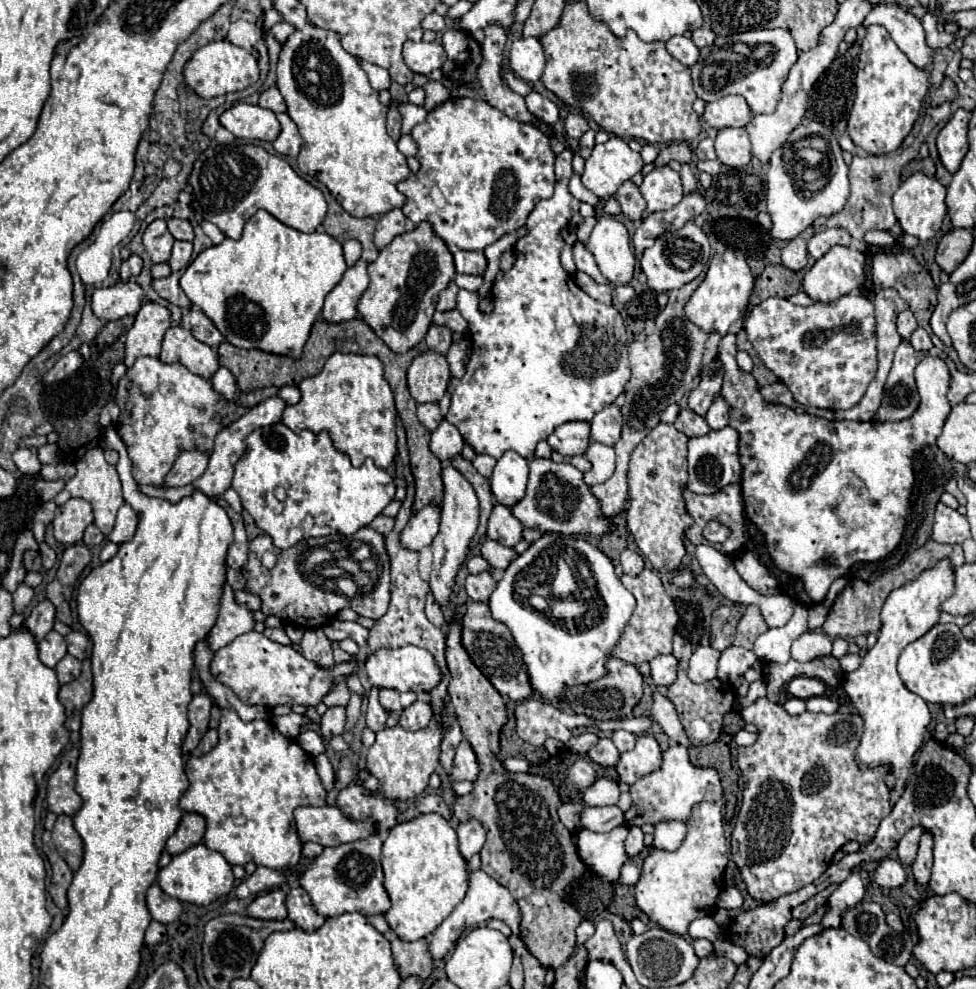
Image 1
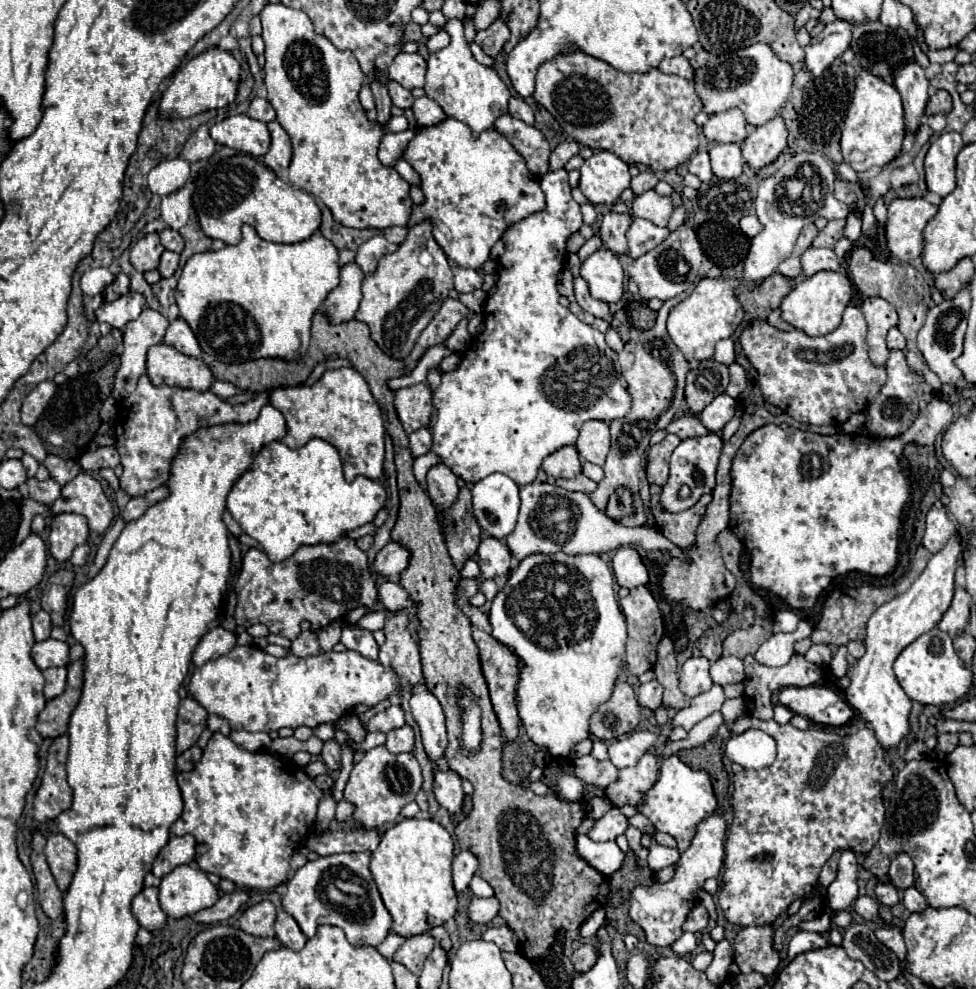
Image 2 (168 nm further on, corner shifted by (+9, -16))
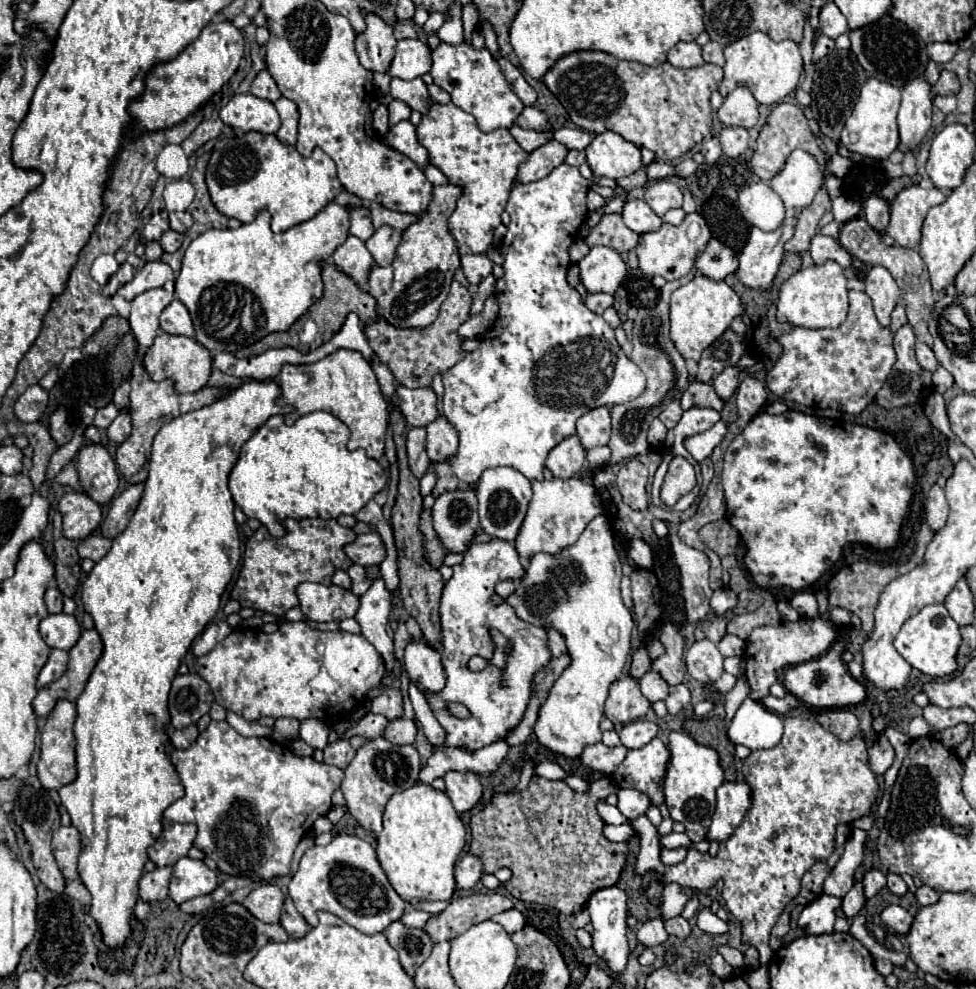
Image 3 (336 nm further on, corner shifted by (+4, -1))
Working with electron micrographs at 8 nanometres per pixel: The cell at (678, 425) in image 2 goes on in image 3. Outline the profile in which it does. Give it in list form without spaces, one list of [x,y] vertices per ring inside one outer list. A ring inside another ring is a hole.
[[[691,381],[689,387],[685,389],[685,393],[681,395],[681,407],[689,409],[689,407],[713,407],[717,411],[721,411],[725,407],[725,401],[721,401],[721,397],[717,397],[713,383],[703,383],[703,381]]]

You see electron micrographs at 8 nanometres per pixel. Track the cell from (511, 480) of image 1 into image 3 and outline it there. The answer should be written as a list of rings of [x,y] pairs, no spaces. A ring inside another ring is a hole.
[[[495,467],[487,469],[477,485],[479,499],[479,519],[481,527],[487,535],[497,537],[501,541],[515,541],[519,527],[525,519],[529,501],[531,501],[531,481],[511,467]]]

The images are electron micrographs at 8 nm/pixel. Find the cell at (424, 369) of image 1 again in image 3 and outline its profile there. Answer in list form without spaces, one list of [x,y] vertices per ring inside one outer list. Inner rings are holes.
[[[403,385],[397,387],[397,405],[411,427],[427,427],[431,421],[439,417],[437,411],[437,395],[431,387],[407,389]]]

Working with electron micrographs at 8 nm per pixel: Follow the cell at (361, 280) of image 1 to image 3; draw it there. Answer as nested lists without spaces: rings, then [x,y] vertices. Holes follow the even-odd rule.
[[[349,235],[347,241],[335,249],[335,253],[331,255],[331,261],[339,271],[343,271],[361,287],[365,287],[369,267],[373,265],[373,255],[367,251],[361,239]]]

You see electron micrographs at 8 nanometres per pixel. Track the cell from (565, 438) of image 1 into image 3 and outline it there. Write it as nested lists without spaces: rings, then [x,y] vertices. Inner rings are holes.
[[[577,435],[567,437],[565,441],[561,441],[557,447],[551,449],[545,467],[561,479],[569,479],[573,475],[577,475],[583,467],[585,467],[585,449],[579,443]]]

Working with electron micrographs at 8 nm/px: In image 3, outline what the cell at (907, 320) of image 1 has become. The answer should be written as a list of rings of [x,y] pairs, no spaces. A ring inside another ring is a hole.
[[[897,305],[895,309],[893,309],[893,313],[891,313],[891,325],[889,325],[889,329],[895,333],[899,327],[903,327],[907,323],[907,317],[905,317],[905,309],[901,307],[901,305]]]

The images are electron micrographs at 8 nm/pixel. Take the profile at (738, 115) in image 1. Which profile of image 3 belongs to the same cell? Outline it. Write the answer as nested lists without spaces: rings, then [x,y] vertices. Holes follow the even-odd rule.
[[[737,87],[733,93],[725,97],[725,103],[717,111],[717,115],[725,125],[751,129],[759,119],[757,107],[759,103],[755,101],[753,93],[747,87]]]

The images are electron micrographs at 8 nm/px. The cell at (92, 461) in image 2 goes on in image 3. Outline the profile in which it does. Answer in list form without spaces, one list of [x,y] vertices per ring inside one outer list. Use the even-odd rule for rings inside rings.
[[[121,411],[117,415],[117,419],[109,425],[107,435],[115,443],[123,443],[129,437],[129,433],[131,433],[131,417],[129,417],[129,411]]]

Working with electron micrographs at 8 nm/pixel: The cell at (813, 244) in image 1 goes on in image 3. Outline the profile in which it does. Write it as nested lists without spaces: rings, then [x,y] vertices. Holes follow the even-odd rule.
[[[819,233],[811,241],[811,257],[817,265],[823,265],[825,261],[835,261],[843,269],[847,269],[851,265],[851,255],[839,245],[839,241],[833,237],[819,235]]]

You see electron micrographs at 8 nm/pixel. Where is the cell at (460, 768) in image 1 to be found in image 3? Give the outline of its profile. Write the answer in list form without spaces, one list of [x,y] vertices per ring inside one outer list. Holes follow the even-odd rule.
[[[449,771],[445,775],[445,785],[447,785],[445,791],[453,801],[457,813],[465,813],[473,809],[483,795],[483,785],[479,783],[479,777],[475,773]]]

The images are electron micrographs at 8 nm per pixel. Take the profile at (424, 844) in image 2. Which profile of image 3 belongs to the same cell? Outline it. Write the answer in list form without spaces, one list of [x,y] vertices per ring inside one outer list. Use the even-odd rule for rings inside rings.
[[[417,781],[413,787],[389,797],[383,811],[383,831],[377,835],[377,857],[393,889],[407,903],[413,905],[417,901],[449,901],[455,891],[453,867],[465,847],[465,835],[465,825],[453,809],[447,793]]]

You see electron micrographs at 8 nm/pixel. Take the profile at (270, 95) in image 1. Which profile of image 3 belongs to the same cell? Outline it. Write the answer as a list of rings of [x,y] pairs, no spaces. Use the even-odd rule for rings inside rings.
[[[263,69],[263,71],[253,79],[253,83],[251,83],[251,93],[253,93],[255,97],[267,99],[267,101],[271,101],[271,103],[275,103],[275,101],[281,97],[281,93],[279,93],[279,89],[277,89],[277,83],[273,81],[273,77],[269,75],[267,69]]]

